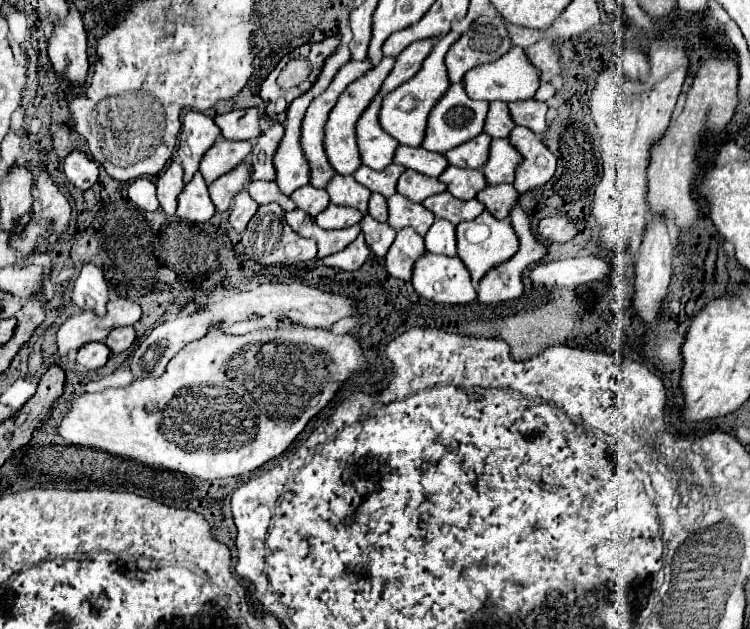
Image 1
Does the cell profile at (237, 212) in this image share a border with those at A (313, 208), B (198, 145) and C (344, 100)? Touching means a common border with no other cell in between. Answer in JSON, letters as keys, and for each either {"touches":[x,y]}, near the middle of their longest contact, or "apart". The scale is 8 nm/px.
{"A":"apart","B":"apart","C":"apart"}

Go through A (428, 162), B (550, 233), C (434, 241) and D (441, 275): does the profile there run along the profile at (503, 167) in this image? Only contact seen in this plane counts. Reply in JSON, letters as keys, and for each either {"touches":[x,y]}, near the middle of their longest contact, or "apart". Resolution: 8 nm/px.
{"A":"apart","B":"apart","C":"apart","D":"apart"}

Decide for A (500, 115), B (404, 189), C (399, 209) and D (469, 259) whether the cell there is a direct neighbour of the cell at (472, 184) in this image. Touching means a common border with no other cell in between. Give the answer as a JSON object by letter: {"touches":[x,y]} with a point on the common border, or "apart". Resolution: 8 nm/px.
{"A":"apart","B":{"touches":[442,182]},"C":"apart","D":"apart"}

